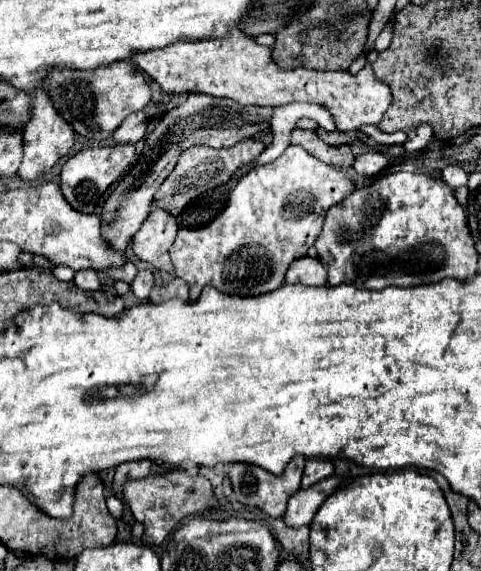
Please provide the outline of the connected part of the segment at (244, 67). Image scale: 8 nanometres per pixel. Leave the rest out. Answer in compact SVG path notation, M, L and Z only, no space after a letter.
M231 27L223 39L203 39L173 43L173 47L157 51L135 51L133 63L155 79L165 95L187 95L205 93L213 97L229 97L245 105L287 105L293 101L323 105L331 111L339 131L355 131L365 123L377 125L391 105L391 91L385 83L377 81L373 71L365 69L357 75L349 71L313 71L293 69L285 71L271 59L271 49L255 43L239 27Z

